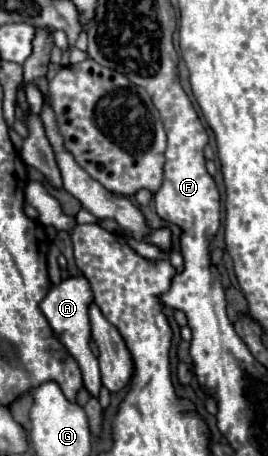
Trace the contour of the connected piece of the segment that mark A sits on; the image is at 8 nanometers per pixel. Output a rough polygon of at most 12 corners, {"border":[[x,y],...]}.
{"border":[[84,275],[52,287],[40,301],[52,333],[78,361],[84,387],[98,397]]}

